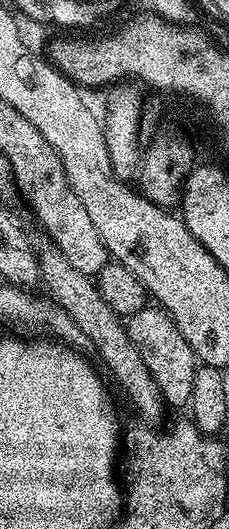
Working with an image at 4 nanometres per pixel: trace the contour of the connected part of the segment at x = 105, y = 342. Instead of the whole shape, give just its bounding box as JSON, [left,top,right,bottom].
[37,242,165,422]

